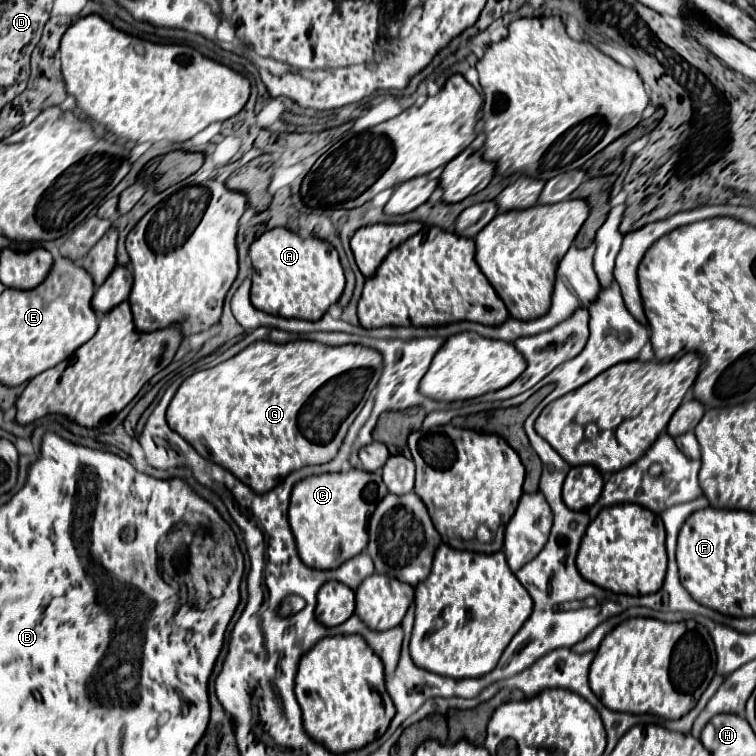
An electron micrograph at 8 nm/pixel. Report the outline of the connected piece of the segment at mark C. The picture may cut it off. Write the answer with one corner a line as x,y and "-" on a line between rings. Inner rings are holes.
362,469
310,475
296,483
288,517
300,559
314,569
334,569
358,555
368,543
368,519
376,509
376,501
386,493
382,477

